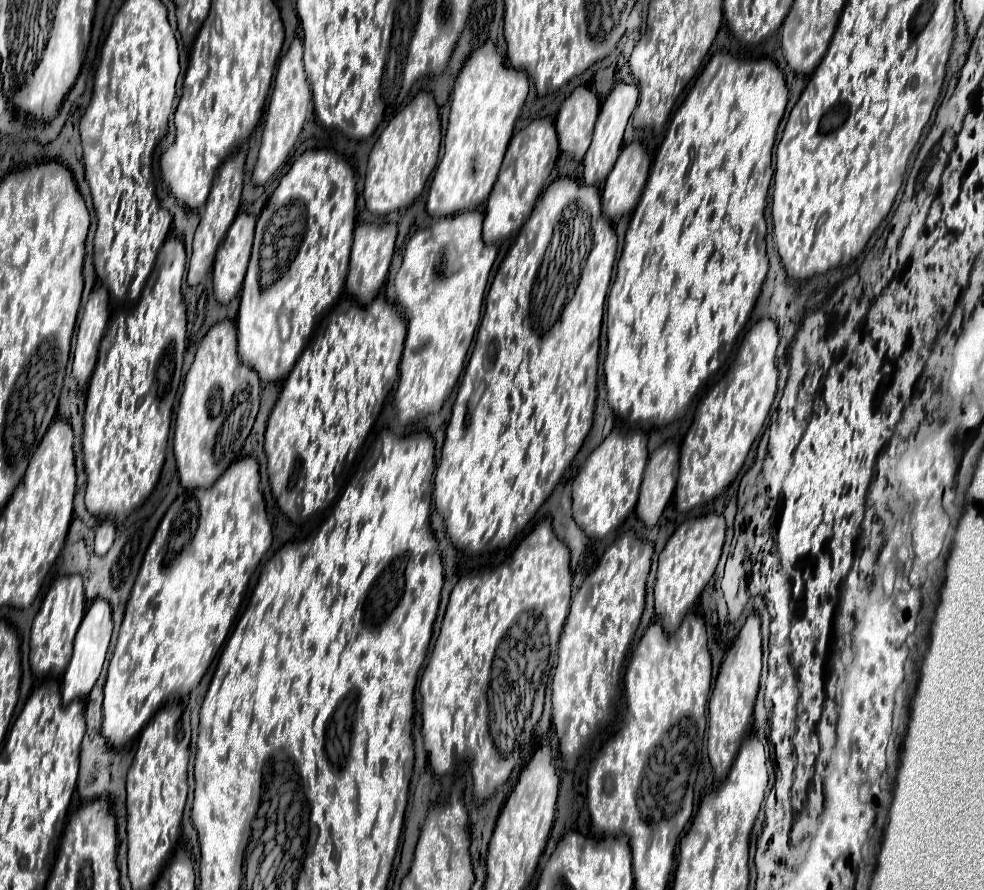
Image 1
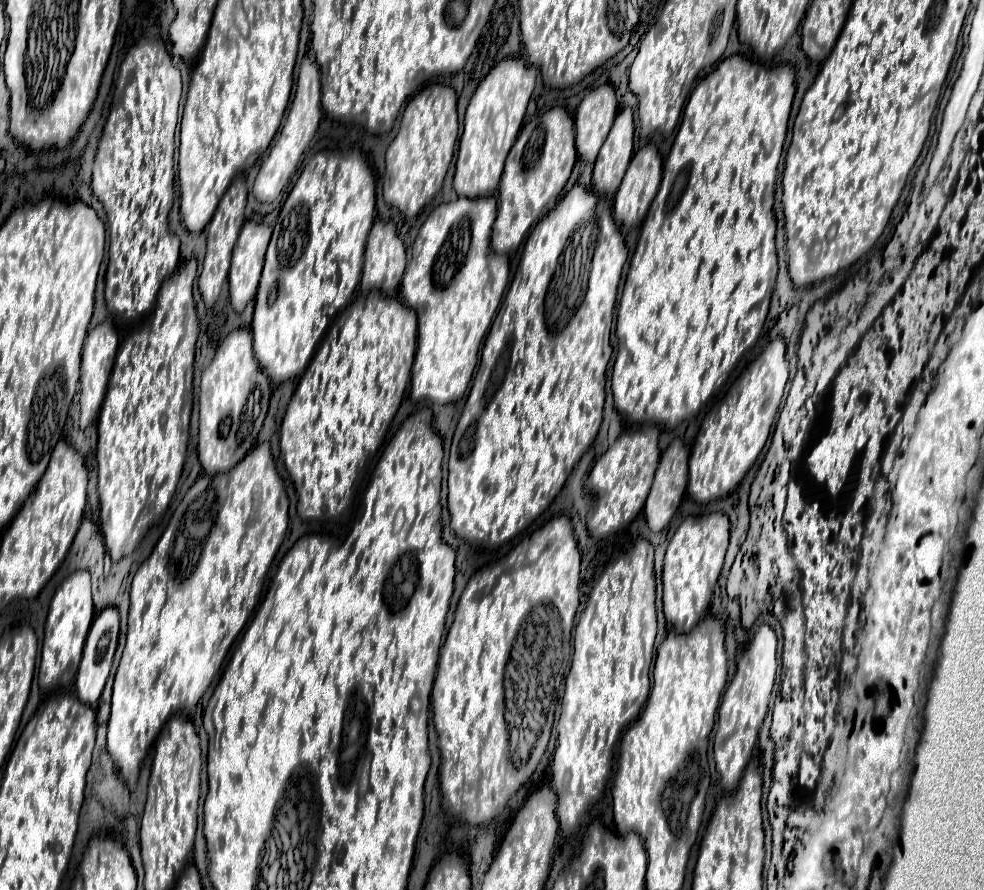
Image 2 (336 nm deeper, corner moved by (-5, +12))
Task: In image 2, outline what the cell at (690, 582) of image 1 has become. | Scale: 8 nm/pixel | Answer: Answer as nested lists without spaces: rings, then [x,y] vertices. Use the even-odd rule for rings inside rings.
[[[721,512],[699,516],[697,520],[689,516],[677,528],[667,546],[662,573],[663,612],[667,624],[671,624],[675,632],[691,632],[691,628],[707,614],[713,598],[713,588],[723,568],[727,546],[729,518]]]

